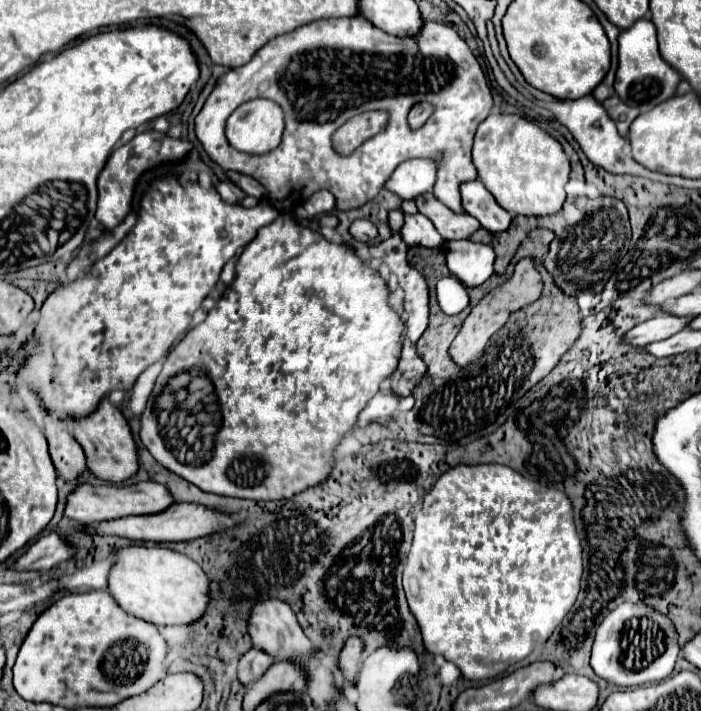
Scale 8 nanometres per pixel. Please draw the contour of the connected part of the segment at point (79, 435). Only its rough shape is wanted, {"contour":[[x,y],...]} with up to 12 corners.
{"contour":[[107,397],[75,419],[77,443],[97,479],[139,471],[131,427]]}

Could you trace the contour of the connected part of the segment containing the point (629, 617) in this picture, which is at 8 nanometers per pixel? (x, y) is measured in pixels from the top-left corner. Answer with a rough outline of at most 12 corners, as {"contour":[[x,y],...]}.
{"contour":[[621,603],[597,629],[591,667],[617,687],[671,675],[671,619]]}

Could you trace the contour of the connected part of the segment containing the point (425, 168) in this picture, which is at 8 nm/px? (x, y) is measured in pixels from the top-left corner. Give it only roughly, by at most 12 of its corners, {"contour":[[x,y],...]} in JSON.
{"contour":[[409,159],[385,187],[401,199],[433,189],[437,163]]}

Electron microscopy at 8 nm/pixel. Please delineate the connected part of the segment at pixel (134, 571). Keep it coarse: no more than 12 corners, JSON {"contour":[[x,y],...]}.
{"contour":[[125,547],[109,593],[153,625],[189,625],[209,583],[187,555]]}

